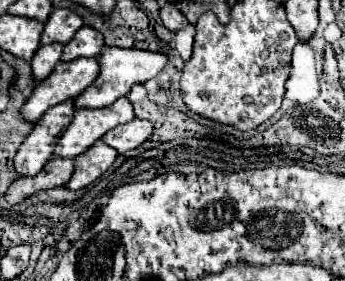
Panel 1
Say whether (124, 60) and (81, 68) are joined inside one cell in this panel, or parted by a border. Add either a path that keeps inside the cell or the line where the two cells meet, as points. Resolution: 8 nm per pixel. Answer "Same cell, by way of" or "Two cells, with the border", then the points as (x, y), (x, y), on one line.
Two cells, with the border (73, 100), (95, 81), (95, 76), (98, 76), (99, 65), (97, 58)

